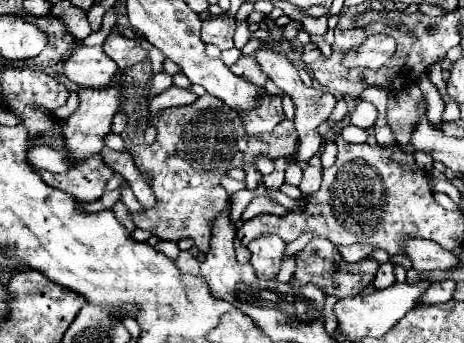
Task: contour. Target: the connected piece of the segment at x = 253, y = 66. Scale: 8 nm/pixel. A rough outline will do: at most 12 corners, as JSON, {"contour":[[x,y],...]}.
{"contour":[[241,56],[231,66],[235,76],[265,88],[269,76],[253,56]]}

